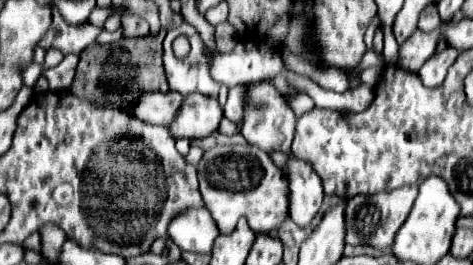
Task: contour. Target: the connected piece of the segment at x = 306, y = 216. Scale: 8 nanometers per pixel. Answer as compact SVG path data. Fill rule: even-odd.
M291 158L285 168L291 176L291 220L305 228L321 208L323 182L305 160Z

